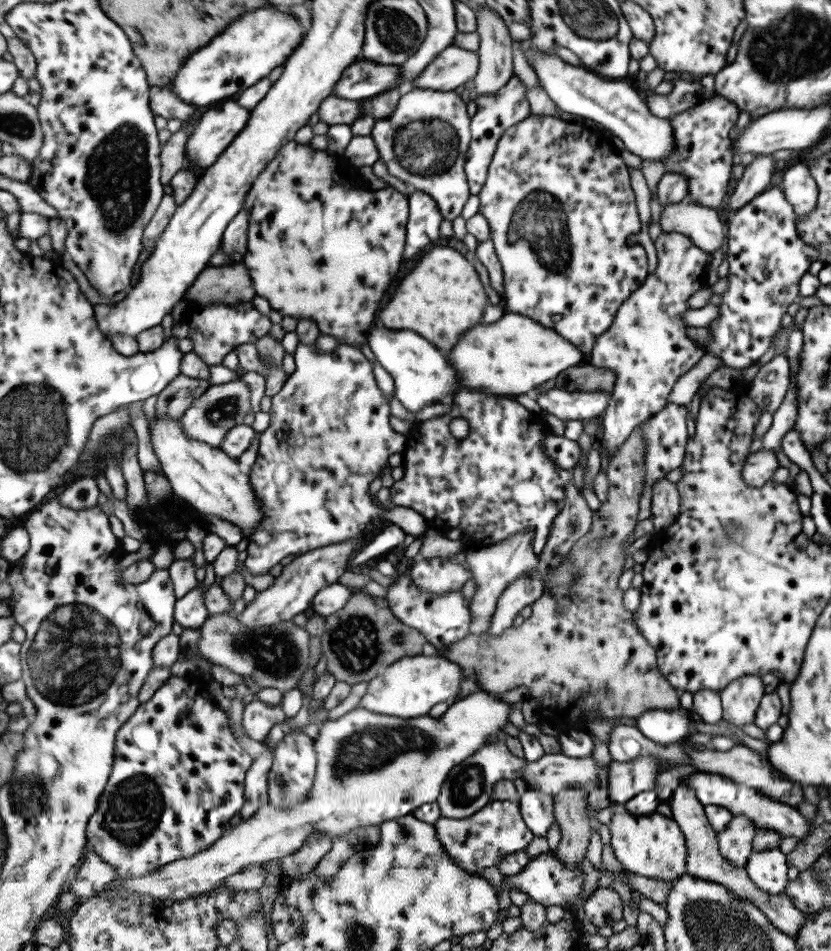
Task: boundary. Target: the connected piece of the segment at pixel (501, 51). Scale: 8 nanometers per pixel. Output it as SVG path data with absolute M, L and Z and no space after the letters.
M480 6L477 10L474 11L476 15L476 23L478 33L478 49L477 58L478 58L478 67L476 68L476 73L474 74L474 89L475 94L481 96L482 94L491 94L497 92L500 88L503 88L508 84L511 75L514 74L512 71L511 65L511 42L507 26L499 18L499 15L487 8L486 6Z

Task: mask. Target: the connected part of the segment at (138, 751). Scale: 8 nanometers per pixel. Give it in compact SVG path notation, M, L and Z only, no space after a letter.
M173 675L154 695L151 700L140 703L140 707L135 714L119 729L116 742L116 754L114 772L111 774L106 792L103 792L102 799L99 800L98 811L91 816L90 824L87 828L88 842L91 848L95 849L101 858L112 864L118 872L119 878L132 879L143 878L152 872L165 867L166 864L175 861L191 858L199 852L211 848L230 829L233 816L240 812L245 806L245 788L247 772L253 765L254 758L241 746L238 738L232 733L230 719L227 714L219 708L217 700L213 699L206 683L194 677L181 677Z

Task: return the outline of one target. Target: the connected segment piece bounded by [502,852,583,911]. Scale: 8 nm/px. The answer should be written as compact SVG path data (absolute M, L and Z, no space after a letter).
M552 852L540 854L537 858L530 860L517 874L504 875L502 888L520 888L531 901L541 904L543 907L550 905L559 906L569 911L574 902L581 894L583 886L583 872L581 866L564 865Z

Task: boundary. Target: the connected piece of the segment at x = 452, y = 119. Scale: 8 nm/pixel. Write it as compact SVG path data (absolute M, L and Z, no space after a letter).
M411 89L400 95L395 110L384 119L374 119L370 137L377 149L378 159L385 164L391 176L395 176L404 184L410 184L414 190L428 194L437 205L442 218L452 221L459 216L463 204L470 195L464 173L465 151L470 139L470 118L465 112L466 103L460 95L453 91L438 91L431 89Z

